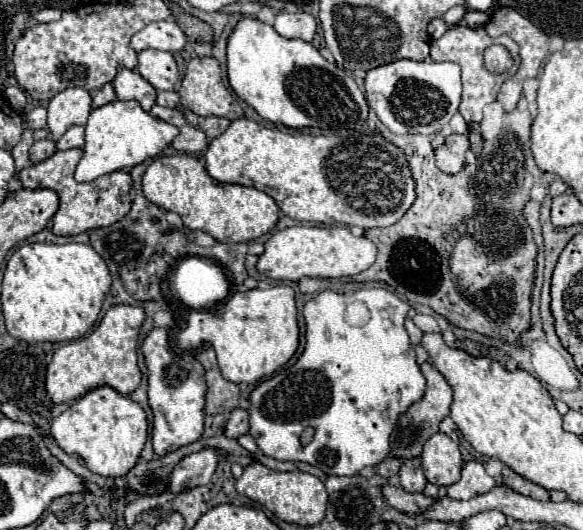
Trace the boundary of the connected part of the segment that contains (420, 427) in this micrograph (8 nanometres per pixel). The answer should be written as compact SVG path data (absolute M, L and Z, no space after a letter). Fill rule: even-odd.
M424 362L420 366L424 378L426 378L426 390L424 390L424 396L422 400L414 402L396 422L392 434L390 434L390 454L396 456L396 458L402 458L402 460L408 460L408 458L416 458L420 456L422 452L422 446L424 442L438 432L438 424L442 418L446 418L450 414L450 404L452 404L452 388L450 384L444 380L444 376L430 364L430 362Z

